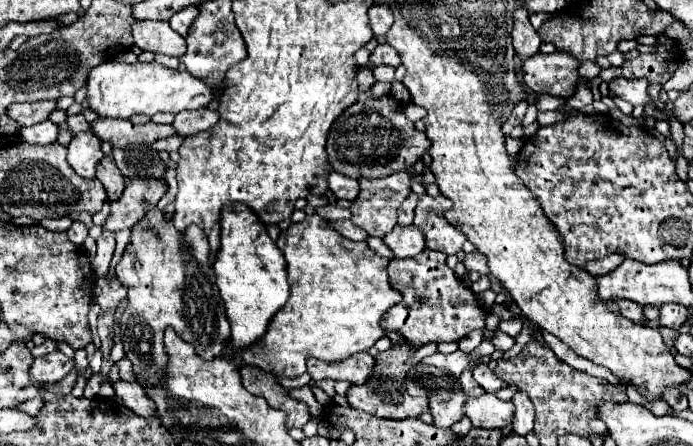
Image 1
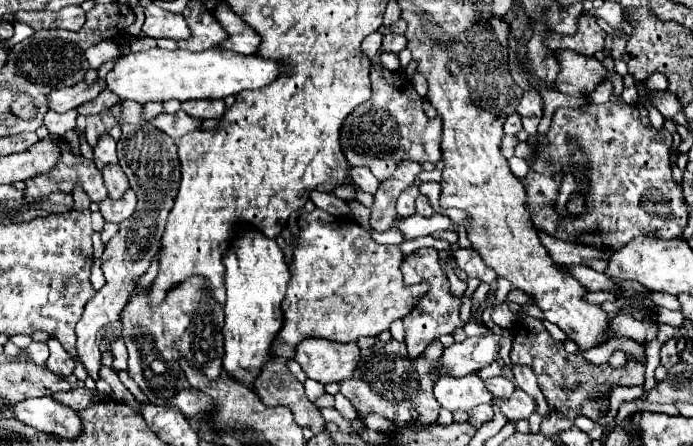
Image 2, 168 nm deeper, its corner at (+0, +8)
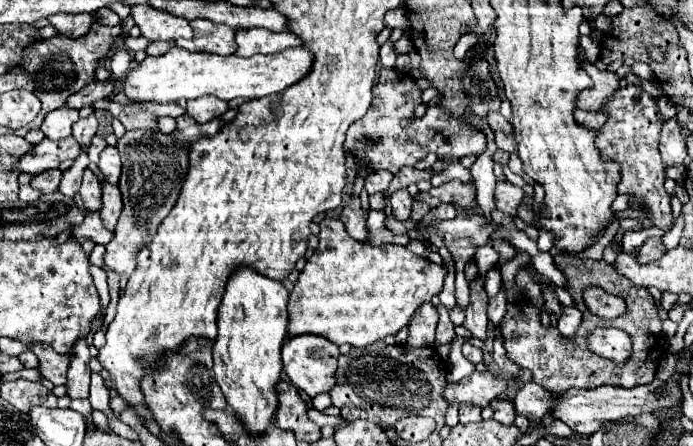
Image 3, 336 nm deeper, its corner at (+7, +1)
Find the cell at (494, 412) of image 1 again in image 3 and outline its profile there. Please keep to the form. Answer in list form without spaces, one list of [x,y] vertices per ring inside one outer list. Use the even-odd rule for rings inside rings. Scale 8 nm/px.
[[[530,381],[516,393],[516,397],[512,399],[512,405],[518,415],[524,415],[530,421],[540,421],[546,415],[552,397],[554,395],[550,391]]]

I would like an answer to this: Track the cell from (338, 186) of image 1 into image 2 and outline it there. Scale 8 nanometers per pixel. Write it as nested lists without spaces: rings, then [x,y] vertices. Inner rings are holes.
[[[351,168],[351,182],[359,188],[359,190],[363,190],[363,192],[369,192],[369,194],[375,194],[377,192],[377,188],[379,188],[379,180],[371,174],[371,170],[369,168]]]

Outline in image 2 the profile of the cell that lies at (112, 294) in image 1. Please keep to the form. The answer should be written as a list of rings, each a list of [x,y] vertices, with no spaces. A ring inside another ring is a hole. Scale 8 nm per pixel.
[[[151,122],[147,124],[121,124],[123,134],[117,142],[119,166],[129,178],[131,190],[137,194],[135,214],[119,224],[119,232],[105,244],[105,252],[101,256],[101,270],[107,278],[107,284],[87,302],[81,320],[75,326],[77,332],[77,358],[85,366],[89,378],[99,380],[101,368],[101,350],[97,346],[97,336],[103,328],[111,326],[119,320],[121,310],[125,308],[135,282],[147,272],[153,256],[159,252],[161,236],[165,228],[167,214],[173,208],[179,182],[181,182],[181,162],[177,154],[177,144],[171,136],[155,128]]]

